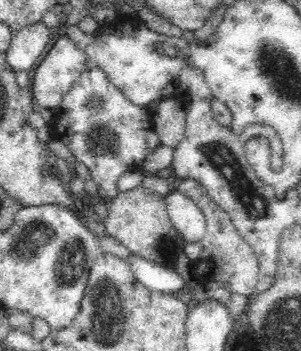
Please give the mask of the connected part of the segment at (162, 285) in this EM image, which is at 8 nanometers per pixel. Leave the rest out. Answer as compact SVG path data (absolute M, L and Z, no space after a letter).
M130 254L126 260L134 272L134 278L148 290L173 295L188 292L184 280L172 265L154 263L138 254Z

